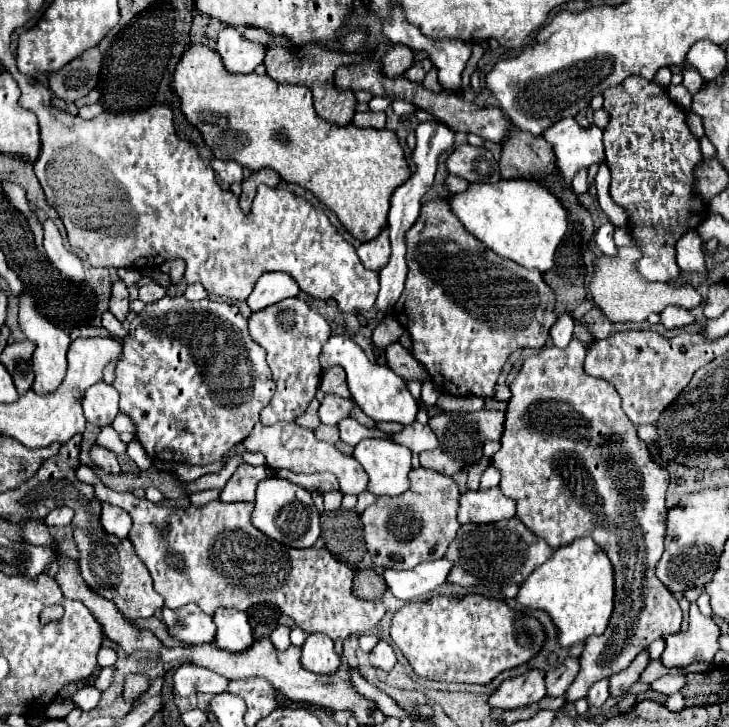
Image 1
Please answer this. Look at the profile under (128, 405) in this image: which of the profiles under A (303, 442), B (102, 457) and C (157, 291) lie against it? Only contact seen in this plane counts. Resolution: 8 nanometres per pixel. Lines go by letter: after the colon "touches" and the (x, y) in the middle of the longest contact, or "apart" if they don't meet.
A: touches (250, 432)
B: apart
C: touches (157, 299)

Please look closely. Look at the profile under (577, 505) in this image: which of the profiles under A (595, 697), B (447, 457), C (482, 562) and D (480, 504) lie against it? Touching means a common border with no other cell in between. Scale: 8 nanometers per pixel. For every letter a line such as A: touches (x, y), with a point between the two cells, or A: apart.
A: touches (592, 684)
B: touches (502, 426)
C: touches (532, 533)
D: touches (509, 498)

